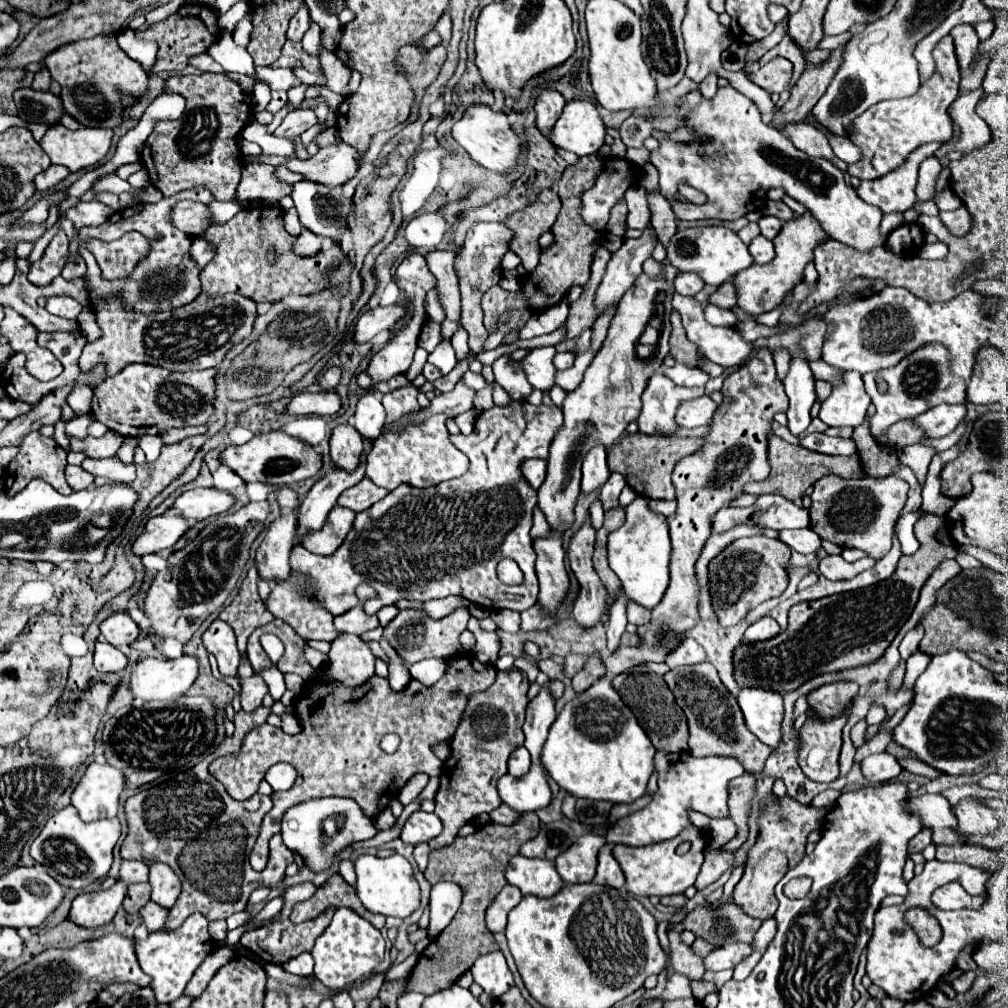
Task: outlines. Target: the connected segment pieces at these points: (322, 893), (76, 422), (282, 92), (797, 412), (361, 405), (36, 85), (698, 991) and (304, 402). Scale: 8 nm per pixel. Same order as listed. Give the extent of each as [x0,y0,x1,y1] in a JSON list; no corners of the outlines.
[[292,876,386,930],[66,414,96,438],[254,66,300,110],[784,354,816,436],[354,388,386,440],[32,68,52,90],[690,981,717,1001],[288,390,340,416]]

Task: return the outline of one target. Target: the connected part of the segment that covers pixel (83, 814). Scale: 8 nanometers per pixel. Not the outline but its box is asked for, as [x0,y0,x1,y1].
[72,764,124,822]

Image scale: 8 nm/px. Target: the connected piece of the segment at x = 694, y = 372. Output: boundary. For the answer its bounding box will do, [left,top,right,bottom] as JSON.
[666,364,710,386]

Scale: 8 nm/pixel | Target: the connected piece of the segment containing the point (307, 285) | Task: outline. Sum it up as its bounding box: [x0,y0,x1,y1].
[200,206,352,302]

